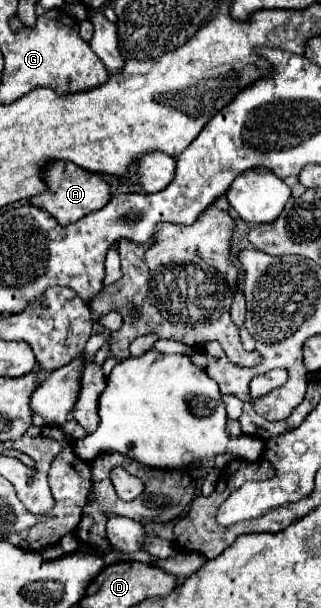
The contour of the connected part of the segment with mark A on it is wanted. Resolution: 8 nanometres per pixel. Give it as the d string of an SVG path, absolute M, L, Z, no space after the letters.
M50 160L44 168L44 182L48 184L48 188L42 194L32 196L30 204L50 212L60 226L68 226L80 218L84 218L86 214L104 208L110 200L110 186L100 176L90 174L72 162Z

